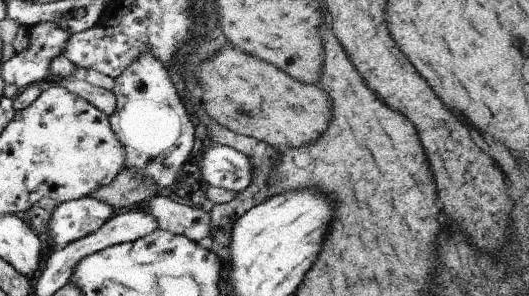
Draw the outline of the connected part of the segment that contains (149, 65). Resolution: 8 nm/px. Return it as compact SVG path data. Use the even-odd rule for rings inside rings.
M142 52L122 70L120 76L114 78L114 82L112 92L118 105L108 120L118 142L126 150L124 170L132 170L146 184L154 182L158 190L164 190L174 184L180 166L192 152L194 124L170 80L166 66L150 52Z

